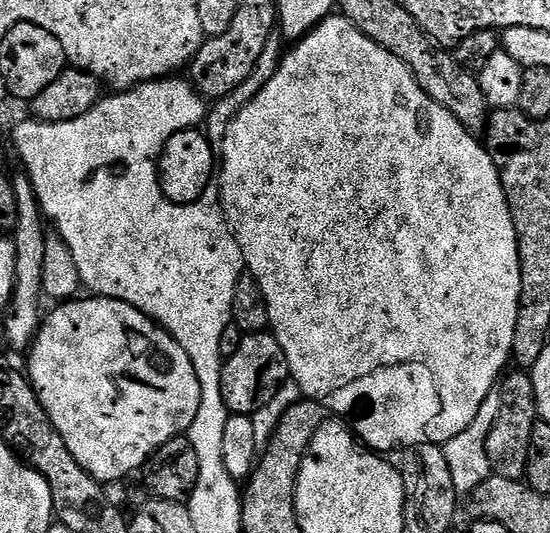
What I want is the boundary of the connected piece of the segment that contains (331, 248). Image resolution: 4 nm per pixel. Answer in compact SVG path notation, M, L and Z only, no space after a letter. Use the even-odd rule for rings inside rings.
M340 16L327 17L292 48L294 50L289 48L284 51L281 63L278 64L278 70L275 72L275 76L267 81L266 87L246 103L231 120L230 127L227 128L226 135L223 136L219 145L221 211L225 213L225 221L229 224L231 236L239 244L248 273L252 274L254 280L259 284L259 288L263 288L263 296L267 300L267 312L269 313L268 329L275 336L275 340L279 340L279 348L283 348L283 356L287 356L289 377L292 382L299 384L302 395L306 399L316 400L321 396L328 396L330 392L344 391L349 387L366 389L369 396L367 396L367 400L360 402L359 406L361 410L365 410L367 420L365 424L357 428L357 432L360 441L375 452L389 452L385 450L391 452L406 446L444 447L445 442L451 440L451 436L459 436L459 432L463 432L463 428L467 428L467 424L471 424L475 420L483 400L487 400L489 393L494 390L499 379L506 373L507 367L505 368L505 365L510 365L513 353L515 320L517 319L517 309L521 306L521 261L519 260L515 224L511 220L511 212L505 199L501 177L495 168L493 157L489 155L489 151L478 139L477 142L473 139L476 137L471 131L463 128L463 124L459 124L459 120L455 120L455 116L451 116L451 112L447 112L447 108L443 108L435 100L431 100L431 96L427 96L427 92L423 92L423 88L413 78L409 67L403 64L403 60L391 56L391 52L387 52L387 48L383 48L379 44L375 44L375 40L363 36L363 32L359 32L359 28L355 28L355 24L351 24Z

